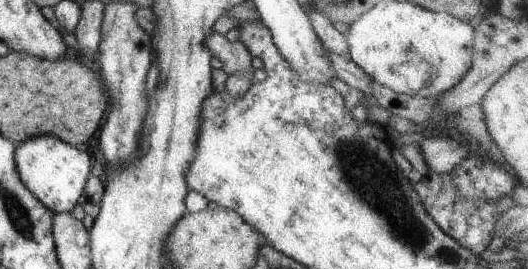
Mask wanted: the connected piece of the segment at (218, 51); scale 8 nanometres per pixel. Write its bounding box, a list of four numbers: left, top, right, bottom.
[204,32,254,76]

